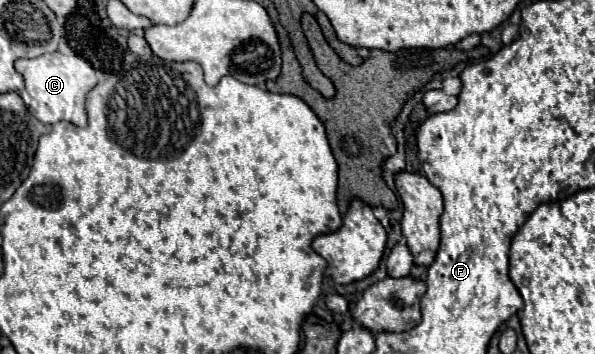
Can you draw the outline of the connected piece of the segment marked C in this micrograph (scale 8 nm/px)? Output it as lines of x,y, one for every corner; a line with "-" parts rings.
65,29
56,52
42,54
30,60
16,60
16,70
22,74
26,82
24,88
30,96
30,102
26,106
32,116
36,116
44,124
56,124
60,120
66,120
76,126
86,126
84,100
86,94
98,84
98,78
96,70
70,48

